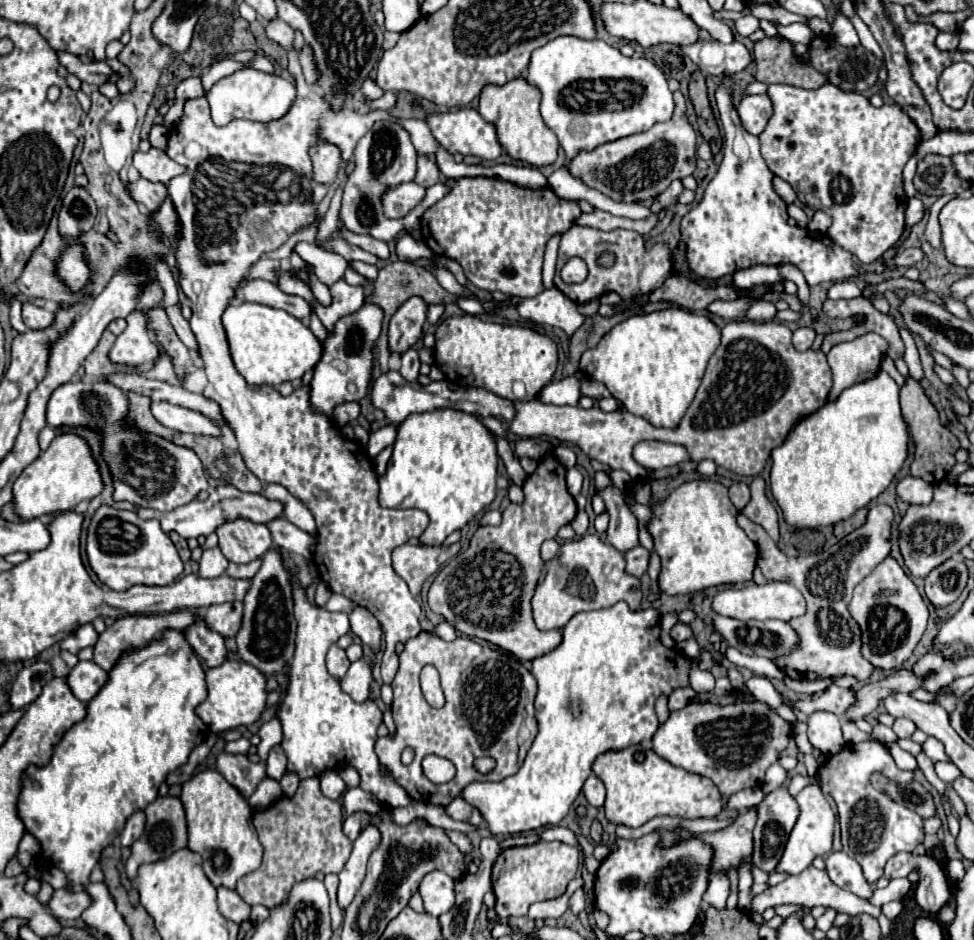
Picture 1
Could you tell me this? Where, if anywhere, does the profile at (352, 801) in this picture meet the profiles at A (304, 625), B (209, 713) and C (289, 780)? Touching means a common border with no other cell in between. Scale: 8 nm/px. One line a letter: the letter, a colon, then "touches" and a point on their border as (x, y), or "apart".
A: touches (371, 793)
B: apart
C: apart

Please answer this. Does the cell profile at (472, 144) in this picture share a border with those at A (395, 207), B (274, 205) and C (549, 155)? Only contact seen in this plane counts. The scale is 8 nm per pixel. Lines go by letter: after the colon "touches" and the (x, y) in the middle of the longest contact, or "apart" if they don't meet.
A: apart
B: touches (435, 139)
C: touches (493, 127)

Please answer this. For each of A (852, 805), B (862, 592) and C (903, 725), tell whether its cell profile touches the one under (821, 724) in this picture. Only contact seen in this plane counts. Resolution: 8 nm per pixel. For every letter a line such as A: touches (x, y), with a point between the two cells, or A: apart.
A: touches (837, 752)
B: apart
C: apart

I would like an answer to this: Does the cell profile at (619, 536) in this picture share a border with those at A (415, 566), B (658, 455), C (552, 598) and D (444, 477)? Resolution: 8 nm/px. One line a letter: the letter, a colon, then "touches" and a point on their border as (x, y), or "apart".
A: apart
B: apart
C: touches (613, 546)
D: apart

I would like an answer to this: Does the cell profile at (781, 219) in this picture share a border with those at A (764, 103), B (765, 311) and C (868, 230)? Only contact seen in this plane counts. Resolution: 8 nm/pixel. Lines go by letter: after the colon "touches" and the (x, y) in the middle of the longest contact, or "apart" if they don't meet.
A: touches (743, 125)
B: apart
C: touches (763, 157)

